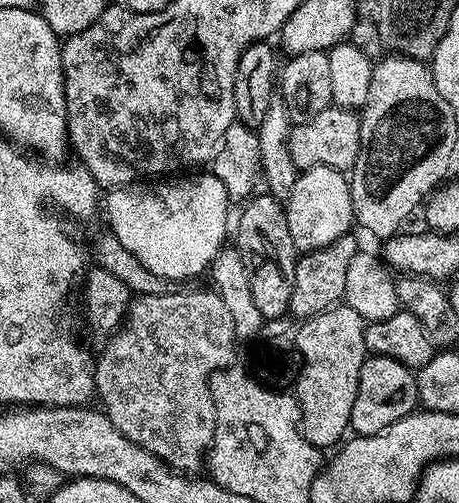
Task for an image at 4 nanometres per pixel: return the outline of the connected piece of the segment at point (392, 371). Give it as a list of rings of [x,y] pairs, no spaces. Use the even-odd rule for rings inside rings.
[[[368,354],[361,365],[350,430],[355,435],[382,435],[385,429],[389,429],[389,425],[401,421],[401,417],[410,415],[419,406],[419,380],[416,372],[393,357]]]

